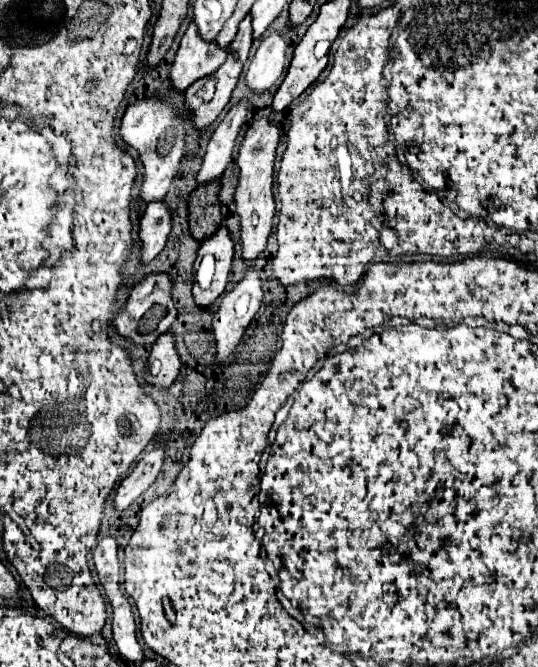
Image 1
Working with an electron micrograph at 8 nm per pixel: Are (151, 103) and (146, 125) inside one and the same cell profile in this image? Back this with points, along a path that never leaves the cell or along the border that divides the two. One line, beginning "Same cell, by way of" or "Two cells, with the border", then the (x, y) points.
Same cell, by way of (150, 114)

